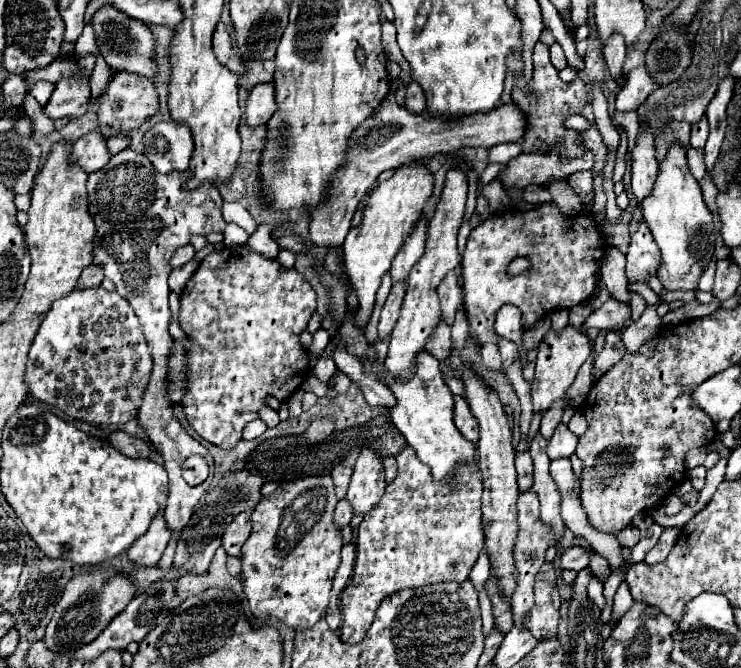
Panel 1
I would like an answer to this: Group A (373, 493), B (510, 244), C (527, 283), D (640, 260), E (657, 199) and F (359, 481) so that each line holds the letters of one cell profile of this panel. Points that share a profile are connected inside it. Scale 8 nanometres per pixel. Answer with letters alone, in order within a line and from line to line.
A F
B C
D
E

